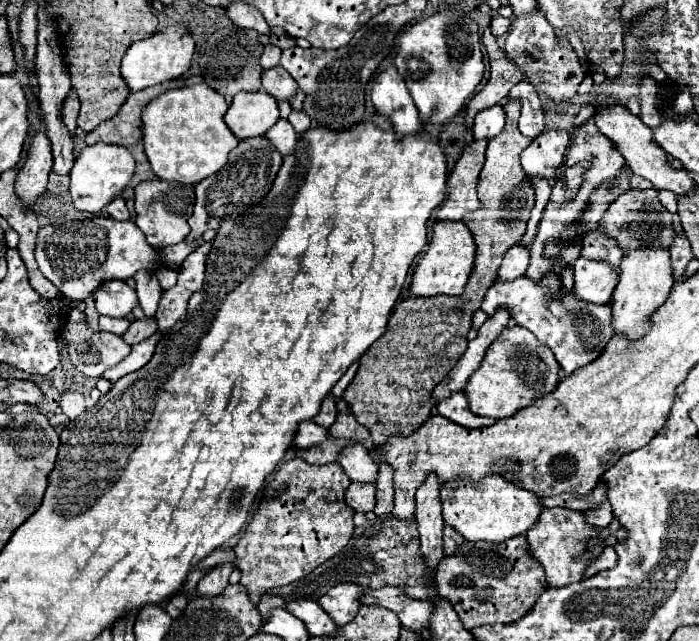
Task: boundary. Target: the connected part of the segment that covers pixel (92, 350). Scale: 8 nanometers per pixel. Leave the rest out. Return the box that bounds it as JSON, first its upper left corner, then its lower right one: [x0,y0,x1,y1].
[61,323,131,379]

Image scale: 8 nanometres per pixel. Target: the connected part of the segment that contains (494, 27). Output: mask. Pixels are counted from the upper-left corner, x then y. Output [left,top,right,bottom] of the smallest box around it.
[491,13,511,37]

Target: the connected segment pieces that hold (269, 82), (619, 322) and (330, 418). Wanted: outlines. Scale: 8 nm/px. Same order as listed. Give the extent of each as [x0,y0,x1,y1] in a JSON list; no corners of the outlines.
[[261,65,297,101],[613,249,673,339],[313,395,337,429]]

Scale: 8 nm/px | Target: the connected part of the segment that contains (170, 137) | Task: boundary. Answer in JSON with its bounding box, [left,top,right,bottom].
[143,83,239,185]

